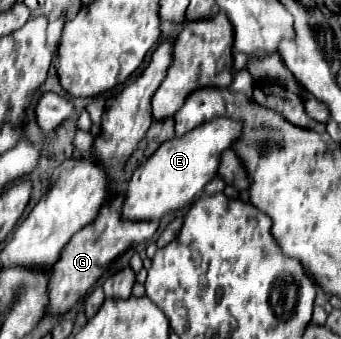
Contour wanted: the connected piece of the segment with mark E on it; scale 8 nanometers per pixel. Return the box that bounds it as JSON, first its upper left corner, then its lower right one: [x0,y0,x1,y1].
[121,119,241,221]

